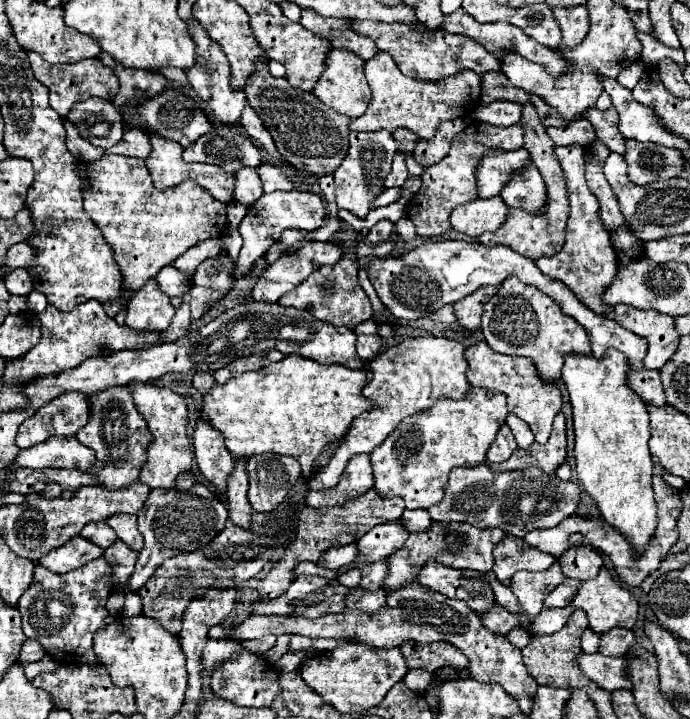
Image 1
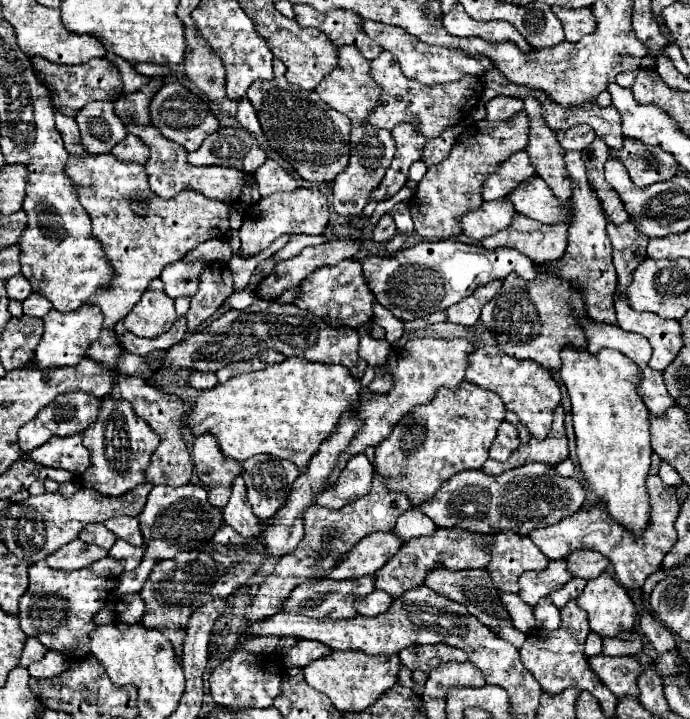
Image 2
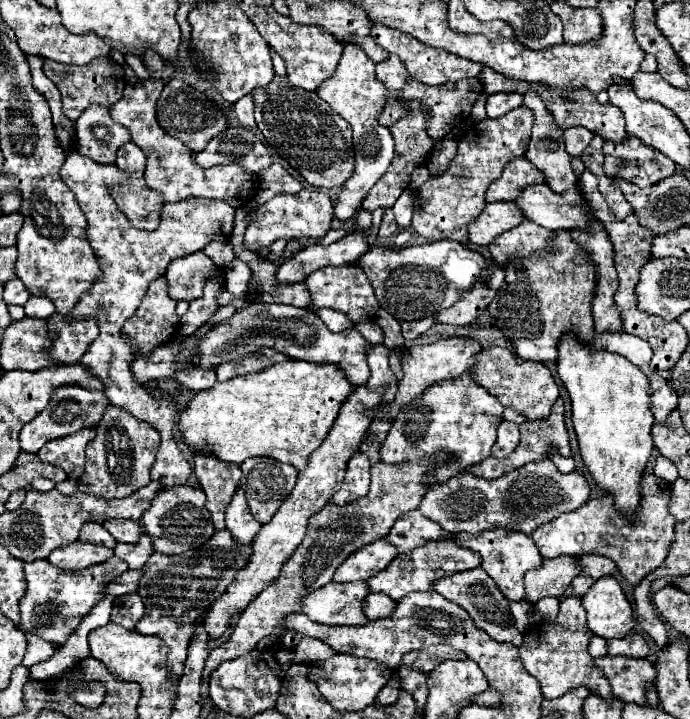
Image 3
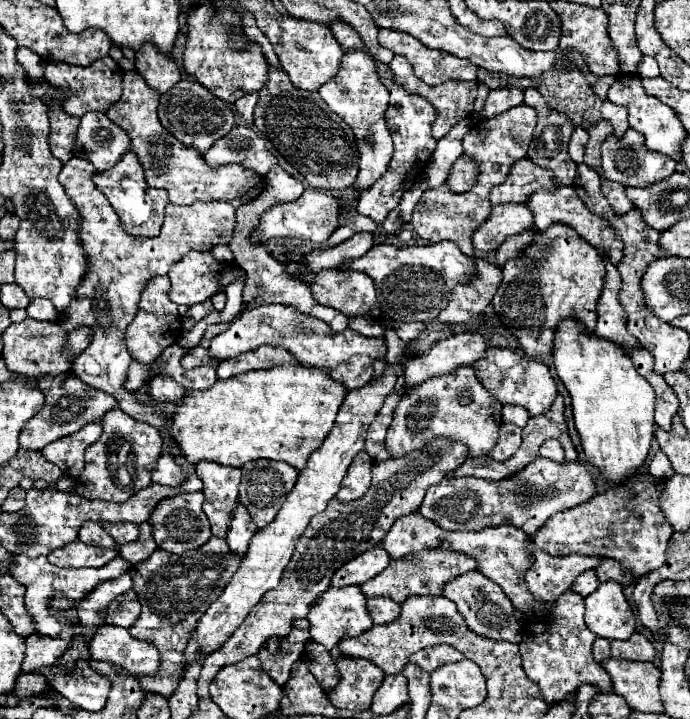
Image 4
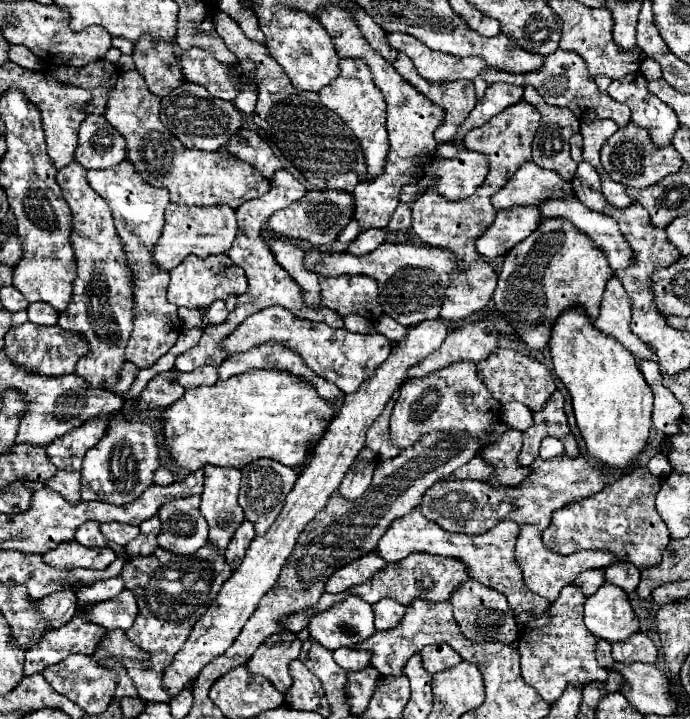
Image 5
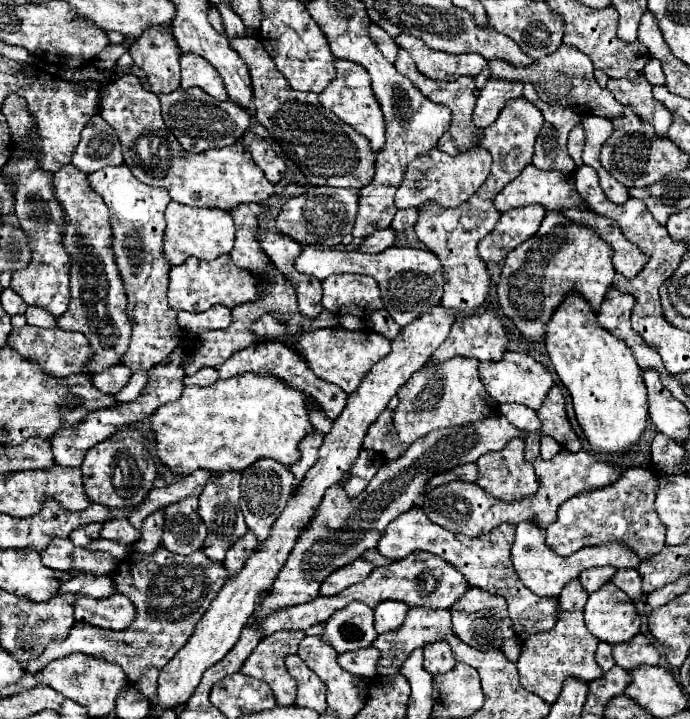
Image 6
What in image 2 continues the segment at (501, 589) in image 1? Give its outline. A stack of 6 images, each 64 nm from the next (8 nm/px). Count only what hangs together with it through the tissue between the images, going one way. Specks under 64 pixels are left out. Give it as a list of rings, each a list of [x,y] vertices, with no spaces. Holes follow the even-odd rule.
[[[501,592],[500,598],[517,629],[526,635],[530,632],[529,630],[534,630],[536,621],[532,607],[527,605],[518,594]]]

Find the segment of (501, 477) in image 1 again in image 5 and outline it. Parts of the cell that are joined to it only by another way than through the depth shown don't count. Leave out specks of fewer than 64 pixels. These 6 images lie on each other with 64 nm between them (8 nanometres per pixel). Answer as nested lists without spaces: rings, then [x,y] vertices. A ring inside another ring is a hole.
[[[560,454],[550,460],[538,458],[530,468],[532,472],[520,488],[490,488],[478,480],[442,480],[426,490],[420,502],[420,512],[448,532],[484,534],[502,520],[514,520],[518,526],[532,524],[544,530],[558,508],[588,498],[606,486],[606,476],[584,456],[570,458]]]

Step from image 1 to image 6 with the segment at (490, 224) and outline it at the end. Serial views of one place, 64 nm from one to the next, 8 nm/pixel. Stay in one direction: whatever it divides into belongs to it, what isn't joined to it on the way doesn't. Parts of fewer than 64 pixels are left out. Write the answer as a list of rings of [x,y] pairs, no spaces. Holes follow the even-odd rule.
[[[540,204],[526,208],[512,208],[504,212],[492,234],[488,234],[478,246],[482,260],[484,262],[506,260],[508,252],[512,252],[518,244],[522,244],[524,240],[532,238],[538,232],[544,214],[546,208]]]

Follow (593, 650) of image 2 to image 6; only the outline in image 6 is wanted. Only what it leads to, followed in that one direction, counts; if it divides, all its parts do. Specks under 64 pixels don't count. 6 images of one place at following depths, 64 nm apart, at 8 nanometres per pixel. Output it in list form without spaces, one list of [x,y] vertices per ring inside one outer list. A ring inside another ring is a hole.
[[[600,642],[598,644],[598,652],[596,652],[596,662],[598,666],[608,672],[612,666],[614,666],[614,658],[612,658],[612,646],[606,644],[606,642]]]

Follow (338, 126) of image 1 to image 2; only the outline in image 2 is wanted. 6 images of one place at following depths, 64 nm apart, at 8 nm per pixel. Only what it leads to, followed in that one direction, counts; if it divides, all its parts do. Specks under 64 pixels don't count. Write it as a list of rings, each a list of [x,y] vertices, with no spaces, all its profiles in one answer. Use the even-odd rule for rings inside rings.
[[[284,76],[270,82],[256,82],[248,88],[248,100],[256,108],[268,146],[284,158],[304,180],[330,184],[350,160],[350,120],[328,108],[316,92],[291,88]]]

